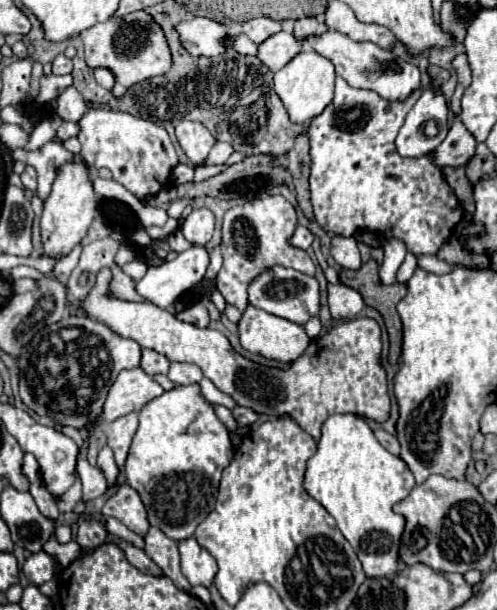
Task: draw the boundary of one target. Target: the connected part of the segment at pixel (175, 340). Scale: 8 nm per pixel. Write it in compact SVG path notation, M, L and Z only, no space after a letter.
M102 268L102 272L96 274L96 282L86 294L86 300L78 300L76 304L86 316L106 324L114 334L122 338L132 338L136 340L142 348L156 350L164 354L170 362L192 362L196 364L206 378L214 382L214 386L232 396L238 406L252 408L260 414L290 414L314 440L320 438L320 426L322 422L332 416L332 414L358 414L366 416L376 422L384 422L390 412L390 398L388 398L388 382L386 382L386 372L380 364L380 326L372 318L354 318L348 322L338 324L324 336L318 336L316 340L310 342L308 350L290 364L290 368L280 370L280 368L266 368L260 364L250 362L248 358L240 356L228 342L228 338L220 330L212 328L198 328L194 324L186 324L178 320L174 314L150 304L150 302L128 302L128 300L118 300L116 296L110 296L110 268Z

